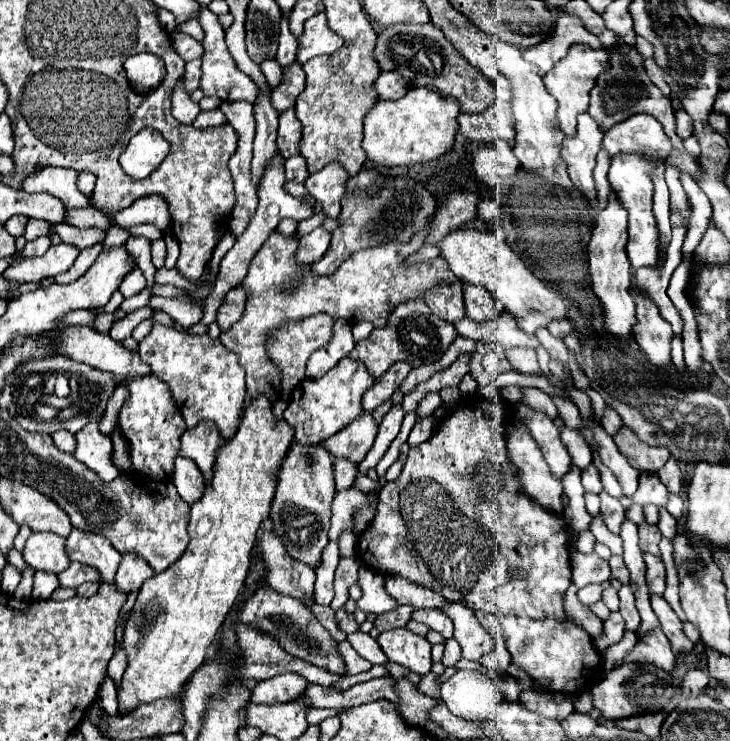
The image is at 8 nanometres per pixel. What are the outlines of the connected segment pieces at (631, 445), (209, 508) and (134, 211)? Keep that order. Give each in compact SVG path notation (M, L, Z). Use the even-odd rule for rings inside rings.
M623 426L619 430L619 434L615 436L615 444L629 458L629 464L641 472L653 472L655 474L671 456L667 448L643 444L639 440L639 436L627 426Z
M249 400L241 416L241 424L231 440L227 440L217 450L217 460L213 466L213 480L205 488L203 498L191 506L189 522L189 546L185 554L173 562L165 572L151 576L139 590L135 606L129 614L123 634L123 650L127 654L127 668L123 680L117 688L119 716L129 716L139 706L177 696L189 676L205 662L207 650L213 646L219 628L223 626L227 614L235 606L241 588L245 586L247 572L251 568L251 550L261 528L261 522L269 516L269 504L275 492L275 472L281 466L293 442L293 428L285 420L273 416L273 404L269 400Z
M145 196L141 200L135 200L129 208L123 208L121 212L103 212L111 226L129 228L135 224L153 224L159 230L165 230L171 222L171 216L167 214L167 204L161 196Z

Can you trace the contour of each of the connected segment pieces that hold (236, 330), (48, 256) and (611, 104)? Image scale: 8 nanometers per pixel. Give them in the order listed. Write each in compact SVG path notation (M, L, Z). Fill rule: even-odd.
M433 216L429 218L429 224L421 232L413 234L413 238L407 244L391 240L375 248L353 252L347 258L347 262L341 264L331 276L319 278L313 278L305 266L297 264L293 258L295 250L289 250L289 240L273 232L273 236L269 236L269 240L257 252L257 256L253 256L249 272L239 284L239 288L245 288L247 292L247 306L243 318L237 324L233 324L233 328L221 332L219 336L225 348L239 354L239 362L247 372L249 396L265 394L271 402L275 402L279 396L281 370L267 356L267 338L281 324L297 322L307 316L325 312L333 318L349 318L355 322L369 320L373 322L375 328L385 328L393 306L399 306L407 300L421 300L425 298L425 292L435 286L459 282L459 278L453 276L453 272L449 272L449 264L445 264L443 256L433 258L433 262L417 262L411 266L407 264L407 258L415 254L425 242L431 224ZM293 280L305 282L301 282L301 288L297 292L287 294Z
M61 242L57 246L51 246L39 258L23 258L21 262L11 264L5 270L5 276L9 280L19 280L19 282L41 282L43 278L67 272L79 254L81 250L77 246Z
M619 44L615 48L607 48L607 54L609 54L609 68L597 78L597 84L593 86L591 102L589 102L589 114L599 122L601 130L607 130L609 126L613 126L613 124L617 124L617 122L621 122L633 114L645 112L645 114L655 116L663 124L665 132L671 138L677 138L677 134L675 134L675 112L671 108L671 102L661 94L661 90L657 86L651 84L651 88L647 88L645 84L635 82L635 78L639 74L645 74L643 56L639 54L639 50L635 46Z

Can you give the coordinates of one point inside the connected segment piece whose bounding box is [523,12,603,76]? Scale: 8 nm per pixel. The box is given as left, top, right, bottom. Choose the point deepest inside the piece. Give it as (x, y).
(569, 30)

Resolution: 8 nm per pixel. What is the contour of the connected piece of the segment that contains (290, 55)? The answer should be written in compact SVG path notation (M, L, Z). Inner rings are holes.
M281 12L281 22L279 22L279 50L277 50L277 62L281 64L281 68L289 66L295 62L295 54L297 54L297 40L295 36L289 32L289 22L287 22L287 12Z

